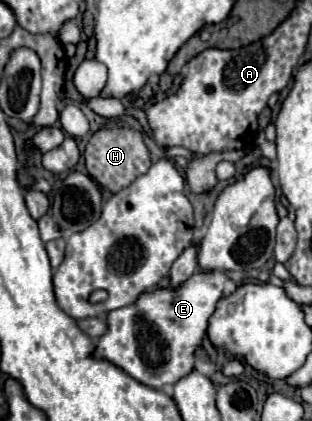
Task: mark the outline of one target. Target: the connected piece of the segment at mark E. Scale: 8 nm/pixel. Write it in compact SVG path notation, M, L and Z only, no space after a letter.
M198 270L188 282L176 288L148 290L132 306L110 310L104 316L108 328L96 340L92 356L108 360L150 388L158 390L166 384L176 384L194 368L194 352L202 344L208 318L214 314L218 298L224 294L224 282L226 274L220 270Z

